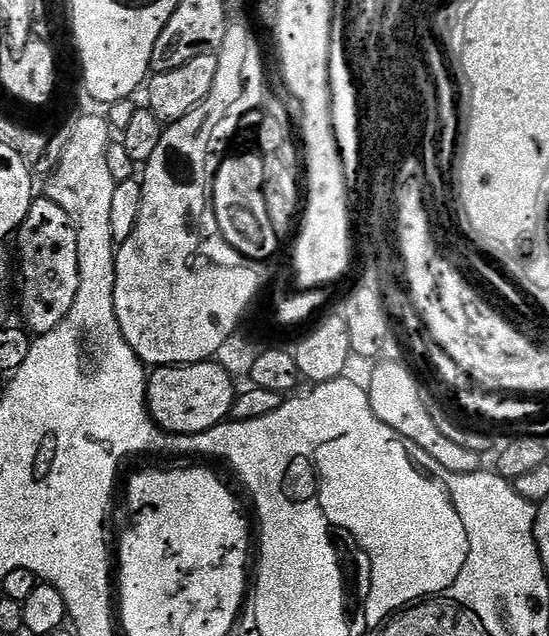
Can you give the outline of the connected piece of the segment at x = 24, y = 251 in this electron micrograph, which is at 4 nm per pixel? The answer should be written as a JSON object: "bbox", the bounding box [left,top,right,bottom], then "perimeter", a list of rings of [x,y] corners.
{"bbox":[16,197,80,336],"perimeter":[[[45,197],[35,198],[16,232],[16,271],[22,274],[22,319],[35,336],[48,333],[68,317],[76,289],[80,289],[80,257],[76,257],[76,229],[68,213]]]}

